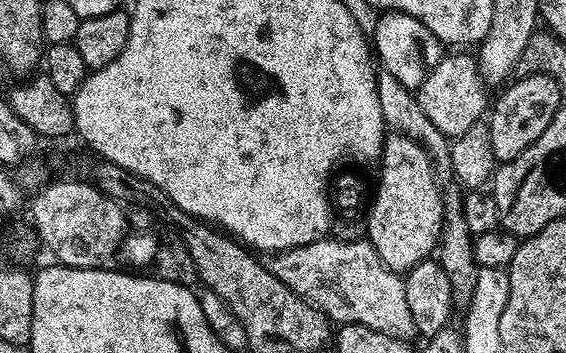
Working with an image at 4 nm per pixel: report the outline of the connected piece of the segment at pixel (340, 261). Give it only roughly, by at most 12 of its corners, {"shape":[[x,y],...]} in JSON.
{"shape":[[368,239],[264,258],[330,322],[414,336],[402,274]]}

